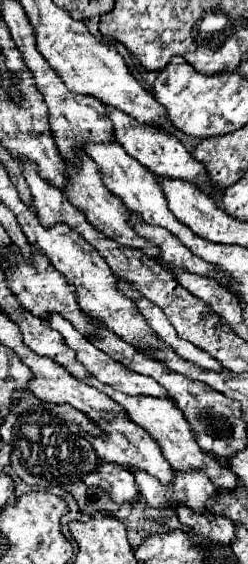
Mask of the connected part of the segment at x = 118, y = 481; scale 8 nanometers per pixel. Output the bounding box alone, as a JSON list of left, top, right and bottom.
[83,465,141,505]

